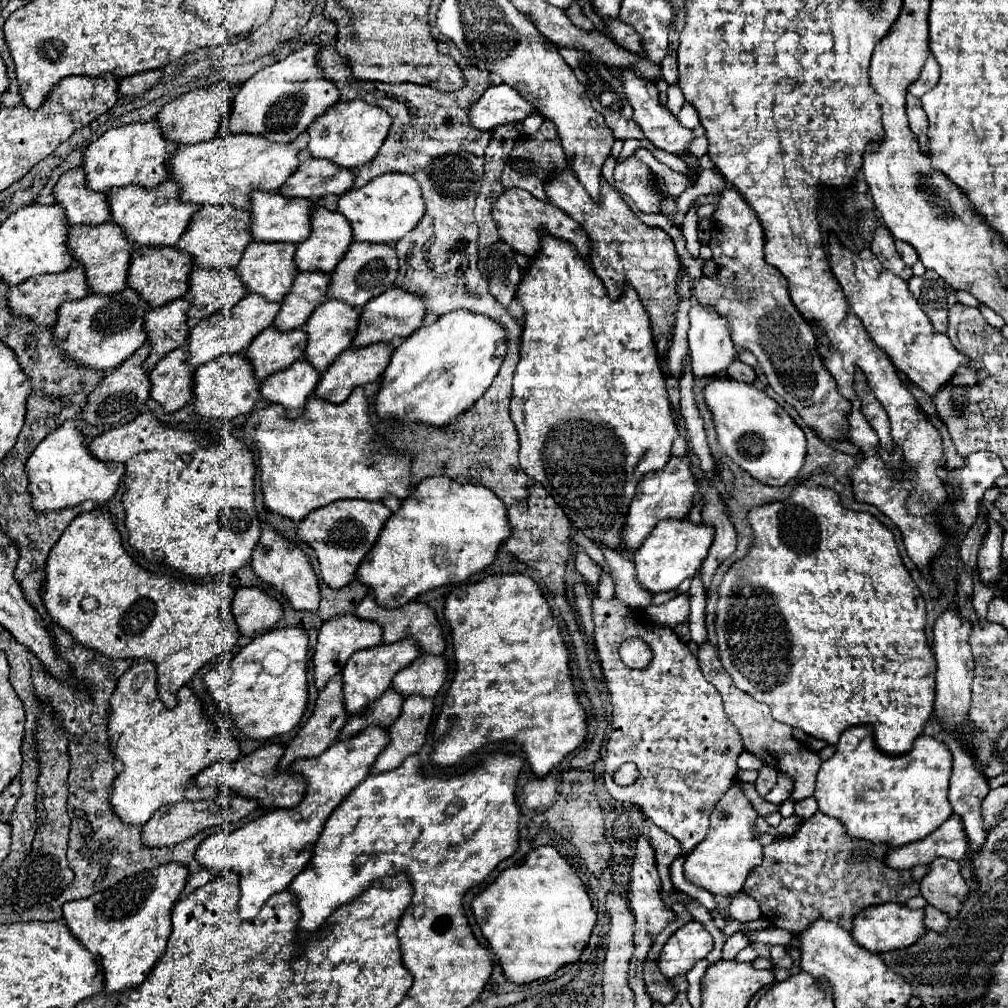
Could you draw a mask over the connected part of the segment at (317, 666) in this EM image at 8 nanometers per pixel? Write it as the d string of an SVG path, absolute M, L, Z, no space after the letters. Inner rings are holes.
M345 614L345 616L337 616L329 622L325 622L319 630L319 638L317 638L317 646L315 646L315 654L313 654L313 678L315 678L315 688L321 690L325 688L325 684L329 682L329 678L333 678L335 674L341 672L341 668L345 666L345 662L359 650L377 646L381 642L381 626L377 626L375 622L367 622L361 620L353 614Z

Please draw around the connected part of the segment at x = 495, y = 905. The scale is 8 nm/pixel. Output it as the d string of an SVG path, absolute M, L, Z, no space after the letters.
M553 846L535 848L525 856L525 862L505 868L485 890L481 890L473 898L471 912L493 954L497 956L505 978L513 984L529 984L533 980L551 976L563 964L577 962L597 922L597 914L585 892L583 882Z

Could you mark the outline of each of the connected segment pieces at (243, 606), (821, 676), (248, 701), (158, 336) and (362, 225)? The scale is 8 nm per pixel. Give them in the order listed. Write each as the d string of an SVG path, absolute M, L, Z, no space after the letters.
M237 588L233 598L233 614L241 636L251 638L275 626L281 618L281 604L259 588Z
M797 486L787 500L763 504L751 508L749 524L753 530L753 544L743 560L733 562L733 566L723 576L719 584L719 600L717 600L717 618L715 618L715 632L717 632L717 654L721 664L725 666L727 674L733 678L735 686L755 700L765 702L771 708L775 720L799 728L819 740L827 740L829 744L837 744L843 730L857 726L857 724L871 724L875 728L875 738L879 748L885 754L905 754L911 750L913 740L923 732L925 722L933 712L935 702L935 658L933 650L925 638L925 600L919 596L919 588L913 582L911 574L901 562L895 538L889 528L885 528L875 516L867 512L853 512L843 508L839 494L825 486Z
M275 628L249 642L231 662L217 664L203 678L219 710L229 712L249 740L271 740L293 730L307 706L307 634L301 628Z
M179 298L161 308L153 308L145 314L143 328L147 340L151 342L151 352L143 362L143 368L147 372L151 372L165 354L187 342L189 336L189 324L185 314L187 308L189 308L189 300Z
M389 172L373 178L363 188L353 188L339 196L337 212L349 220L353 228L353 240L371 244L397 244L417 226L425 212L425 204L421 200L421 188L411 176Z

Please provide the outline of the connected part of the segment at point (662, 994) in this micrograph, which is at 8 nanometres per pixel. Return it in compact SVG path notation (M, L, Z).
M645 962L645 984L647 984L647 992L657 1002L667 1004L677 996L673 986L669 986L669 978L665 978L659 972L657 962Z

